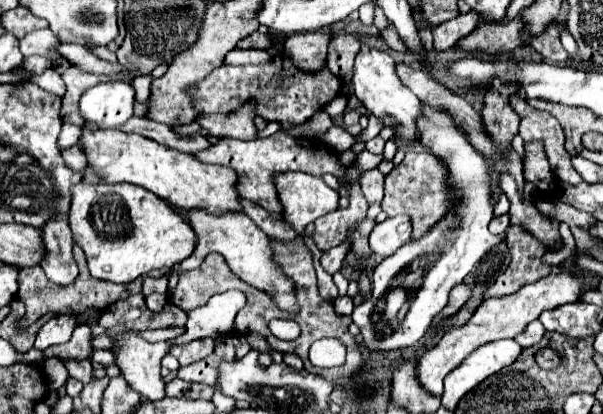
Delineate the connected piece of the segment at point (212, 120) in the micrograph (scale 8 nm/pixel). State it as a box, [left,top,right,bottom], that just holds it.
[197,102,257,140]

